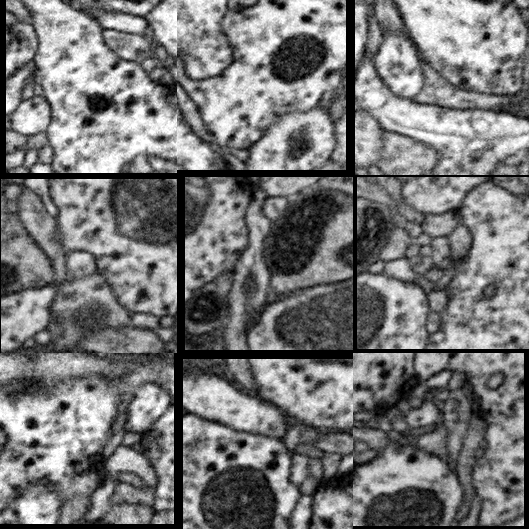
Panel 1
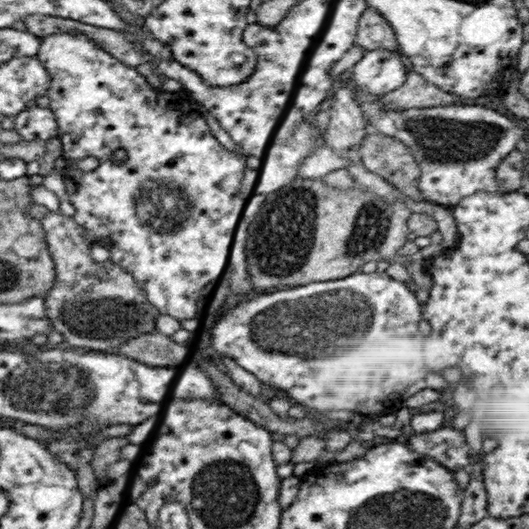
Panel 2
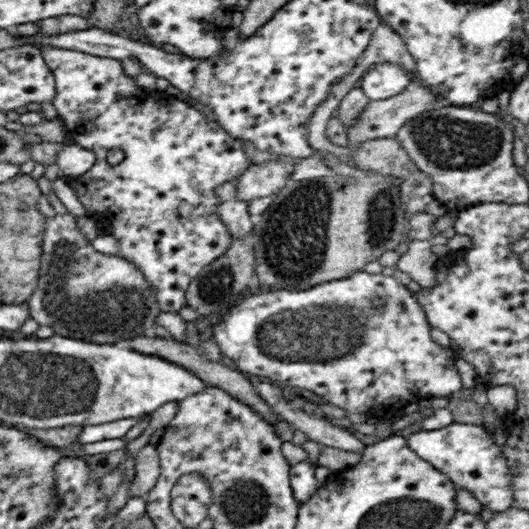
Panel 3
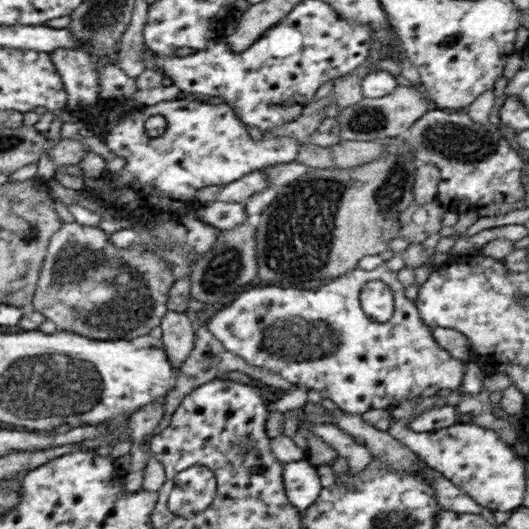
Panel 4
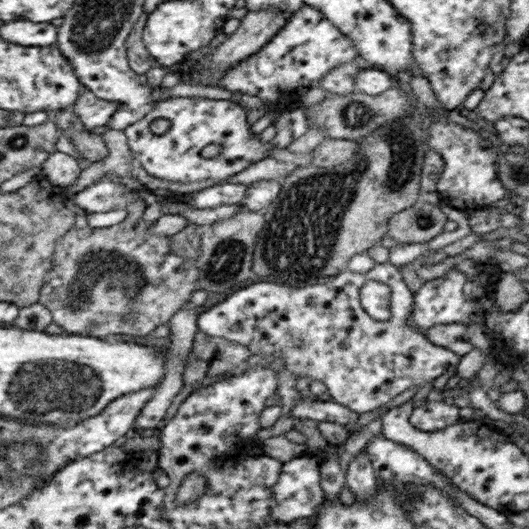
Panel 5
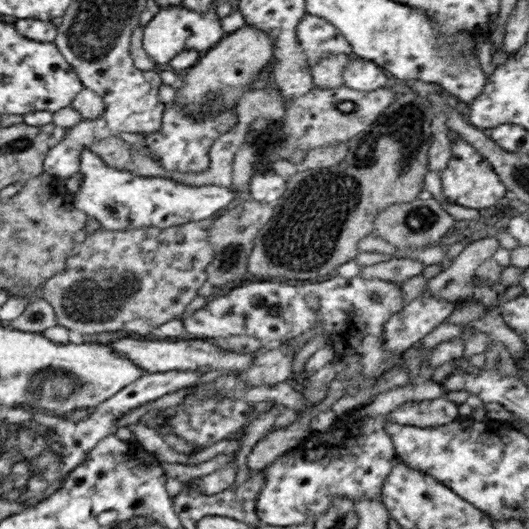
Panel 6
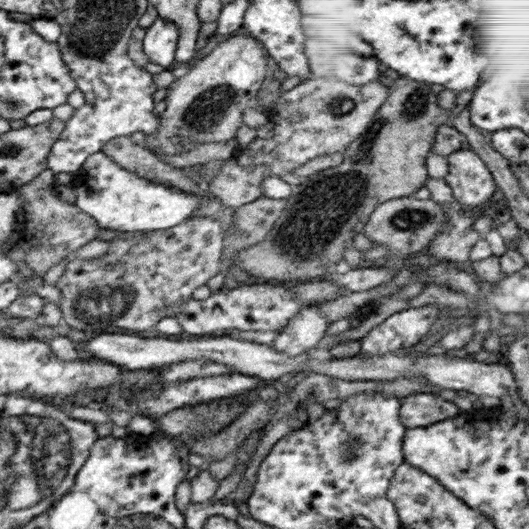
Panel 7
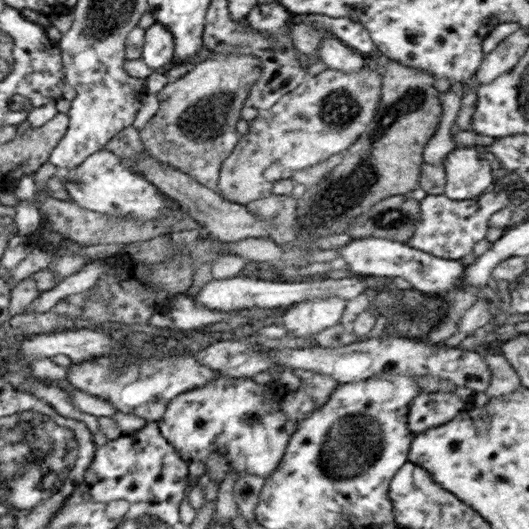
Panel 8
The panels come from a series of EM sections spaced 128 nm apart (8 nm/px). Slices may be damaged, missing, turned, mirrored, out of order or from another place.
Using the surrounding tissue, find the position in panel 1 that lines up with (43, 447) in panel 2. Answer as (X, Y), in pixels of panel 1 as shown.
(30, 438)

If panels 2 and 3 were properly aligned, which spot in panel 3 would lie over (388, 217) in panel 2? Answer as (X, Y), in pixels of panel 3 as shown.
(395, 220)

